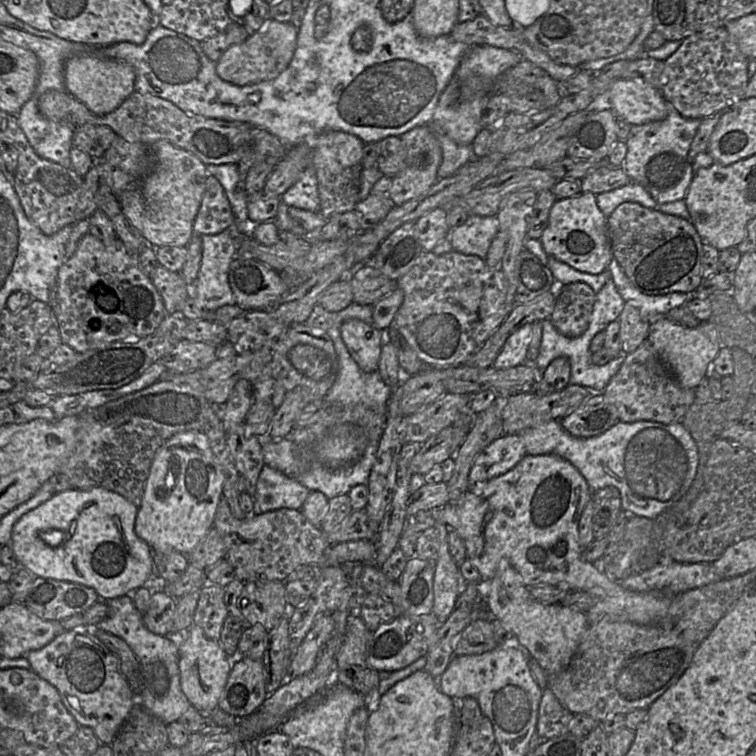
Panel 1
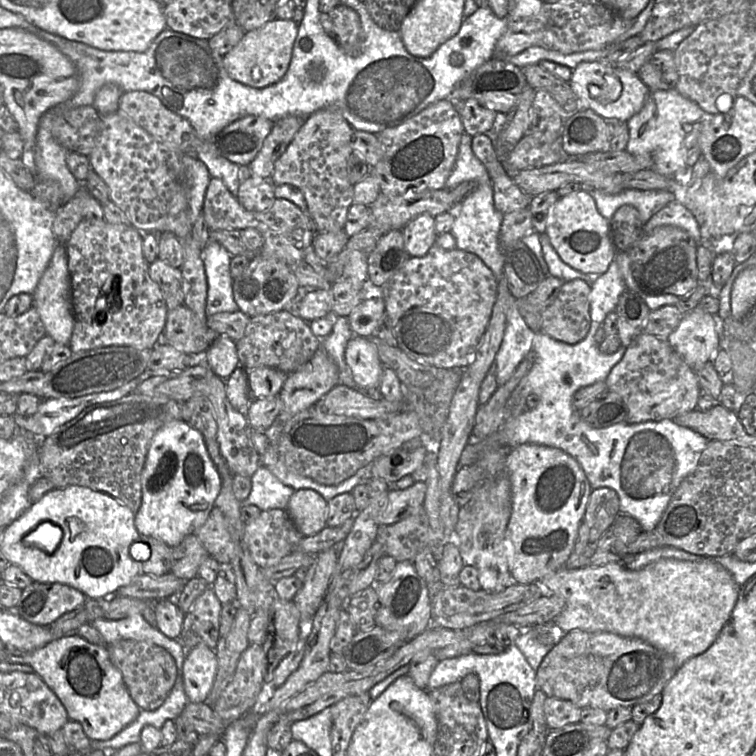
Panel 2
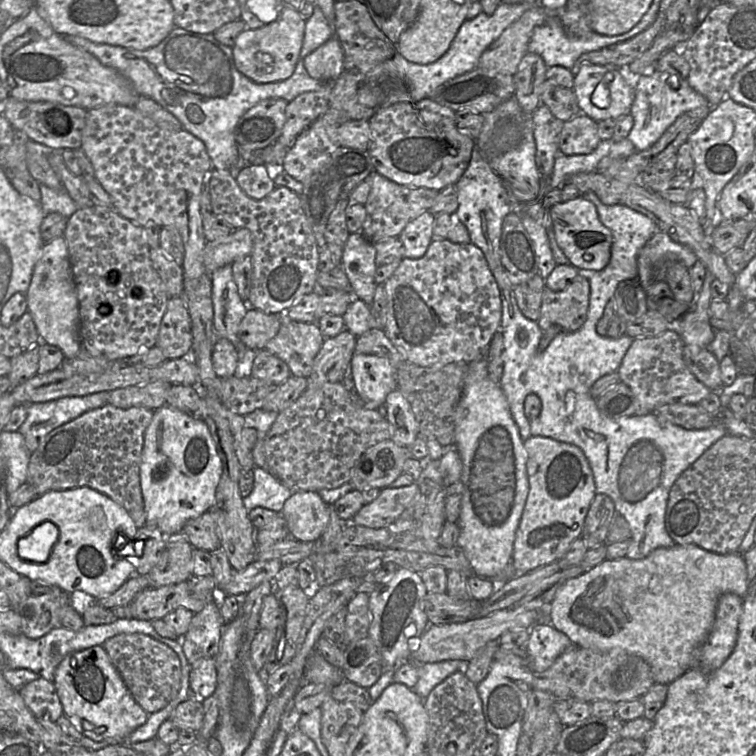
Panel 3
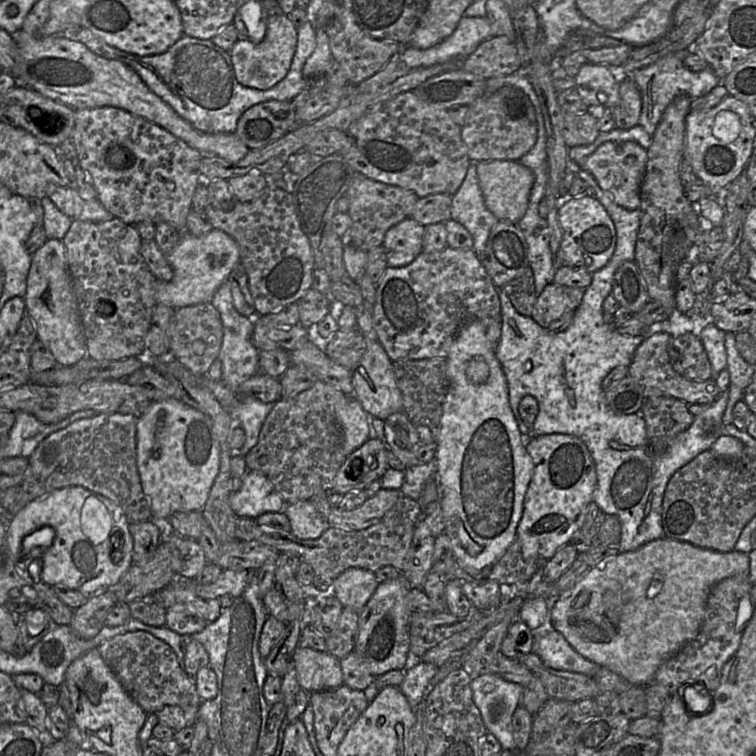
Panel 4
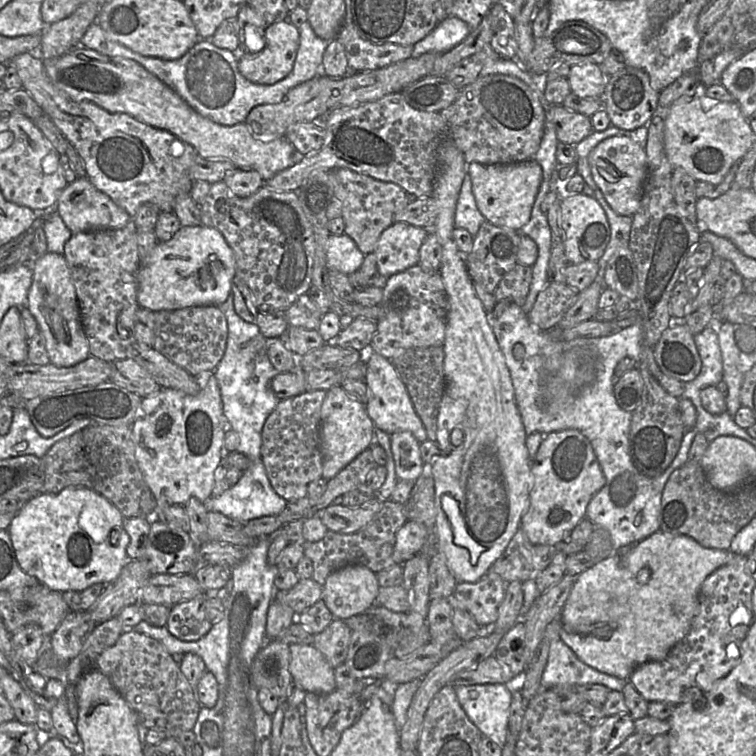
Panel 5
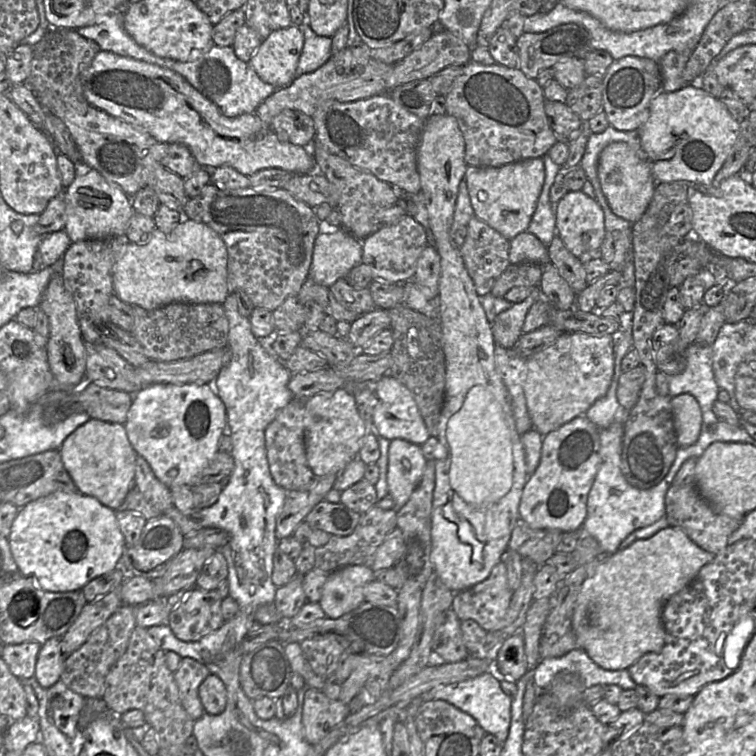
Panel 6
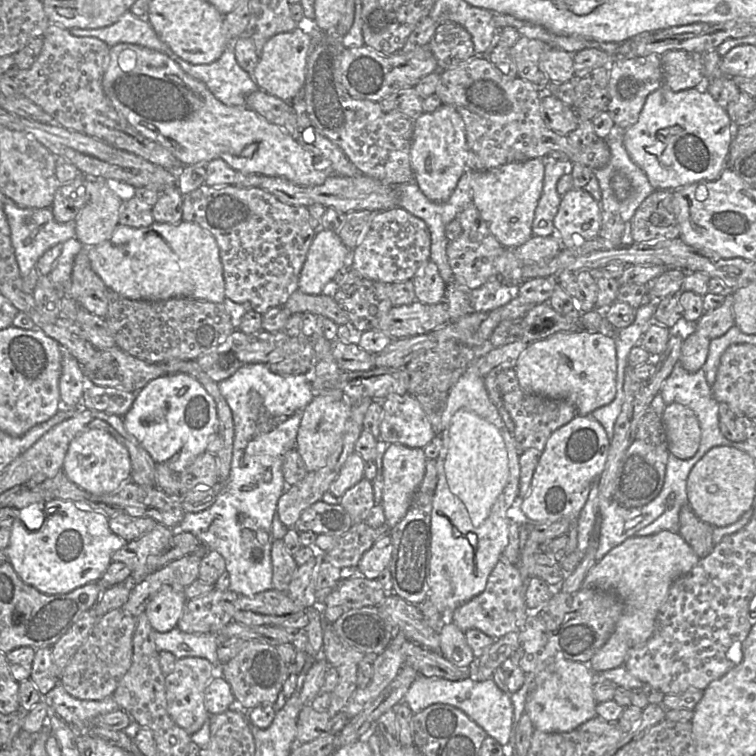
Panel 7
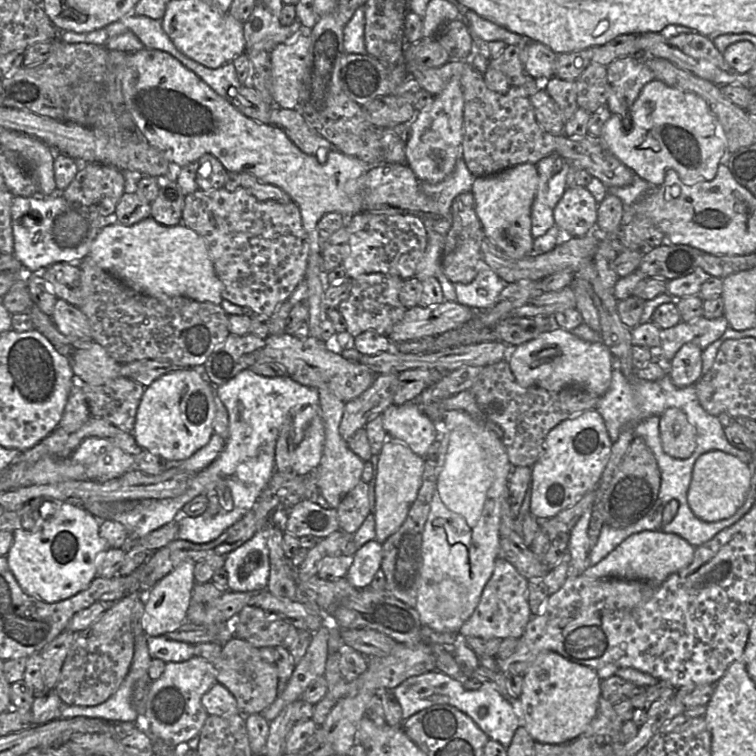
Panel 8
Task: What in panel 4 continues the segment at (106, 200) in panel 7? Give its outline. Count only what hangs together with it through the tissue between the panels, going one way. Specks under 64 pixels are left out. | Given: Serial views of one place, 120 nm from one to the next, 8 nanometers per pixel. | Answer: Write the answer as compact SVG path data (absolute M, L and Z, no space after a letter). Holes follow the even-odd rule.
M50 183L46 192L58 209L73 220L105 222L115 217L98 199L84 199L75 186Z

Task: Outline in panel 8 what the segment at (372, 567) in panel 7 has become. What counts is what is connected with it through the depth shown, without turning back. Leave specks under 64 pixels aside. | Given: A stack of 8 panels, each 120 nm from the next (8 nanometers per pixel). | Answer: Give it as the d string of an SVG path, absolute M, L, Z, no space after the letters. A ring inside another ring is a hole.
M376 539L366 542L354 553L345 578L357 589L370 587L376 572L381 568L382 544Z

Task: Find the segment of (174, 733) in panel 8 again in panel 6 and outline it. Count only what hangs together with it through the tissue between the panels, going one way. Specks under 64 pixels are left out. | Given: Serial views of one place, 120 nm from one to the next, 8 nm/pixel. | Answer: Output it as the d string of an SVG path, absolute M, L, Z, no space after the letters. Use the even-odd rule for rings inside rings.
M182 658L174 679L181 703L192 720L198 720L205 710L199 698L199 686L211 674L210 670L193 658Z

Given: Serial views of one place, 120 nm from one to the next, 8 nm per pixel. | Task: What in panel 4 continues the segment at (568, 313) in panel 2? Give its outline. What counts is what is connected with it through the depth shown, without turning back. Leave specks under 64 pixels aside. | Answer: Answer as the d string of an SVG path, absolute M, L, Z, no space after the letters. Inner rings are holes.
M549 283L538 295L531 317L543 328L567 311L575 311L582 302L585 289Z

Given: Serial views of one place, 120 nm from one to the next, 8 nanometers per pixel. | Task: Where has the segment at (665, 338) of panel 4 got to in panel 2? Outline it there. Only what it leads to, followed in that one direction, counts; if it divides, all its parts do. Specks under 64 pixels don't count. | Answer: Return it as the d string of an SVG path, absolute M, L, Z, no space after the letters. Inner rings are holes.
M641 333L627 347L622 359L605 380L607 390L619 394L626 407L626 423L673 420L677 415L698 407L700 385L688 364L671 347L667 339Z

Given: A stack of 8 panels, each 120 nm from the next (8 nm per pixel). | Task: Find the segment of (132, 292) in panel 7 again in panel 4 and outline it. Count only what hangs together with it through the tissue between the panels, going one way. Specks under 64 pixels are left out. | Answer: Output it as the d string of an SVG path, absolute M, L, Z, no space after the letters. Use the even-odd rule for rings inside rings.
M216 228L202 236L188 232L182 234L176 246L165 255L173 269L173 278L168 282L158 281L155 299L157 304L174 309L211 302L215 291L240 263L237 242L229 234Z

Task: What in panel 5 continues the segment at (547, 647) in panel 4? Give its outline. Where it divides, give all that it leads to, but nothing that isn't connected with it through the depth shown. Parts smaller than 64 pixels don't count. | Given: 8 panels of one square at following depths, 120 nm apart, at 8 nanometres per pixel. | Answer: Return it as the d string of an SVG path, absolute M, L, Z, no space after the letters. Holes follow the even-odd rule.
M561 638L550 644L548 660L542 674L542 688L602 684L621 691L627 681L602 673L585 664Z

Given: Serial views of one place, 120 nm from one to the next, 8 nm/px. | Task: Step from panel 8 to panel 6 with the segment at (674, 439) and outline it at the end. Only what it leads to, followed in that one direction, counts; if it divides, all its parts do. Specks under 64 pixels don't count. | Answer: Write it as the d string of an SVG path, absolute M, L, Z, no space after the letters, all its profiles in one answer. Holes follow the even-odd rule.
M691 394L672 397L674 426L679 447L694 445L702 428L702 411Z

